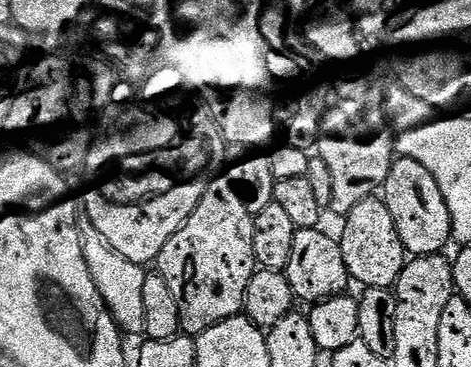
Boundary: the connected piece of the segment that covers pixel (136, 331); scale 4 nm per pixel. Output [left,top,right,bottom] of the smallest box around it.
[78,213,147,336]

